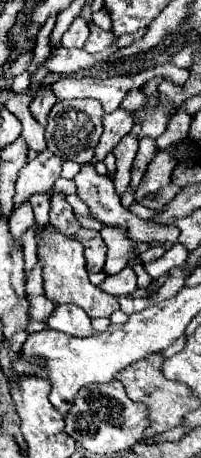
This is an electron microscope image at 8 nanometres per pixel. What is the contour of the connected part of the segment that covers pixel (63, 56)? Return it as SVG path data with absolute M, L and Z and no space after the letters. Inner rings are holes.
M60 47L56 53L52 53L52 57L46 61L48 69L52 73L58 73L58 75L72 75L76 71L82 71L82 69L90 69L94 67L94 63L104 63L116 49L110 47L106 49L104 53L96 53L96 55L90 55L86 51L70 51L66 47Z

